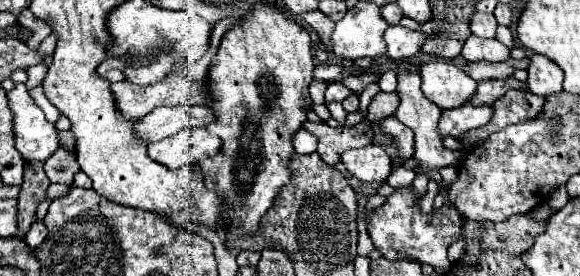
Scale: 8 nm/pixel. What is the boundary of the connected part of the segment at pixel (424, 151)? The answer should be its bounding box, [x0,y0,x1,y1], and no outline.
[396,64,460,174]

